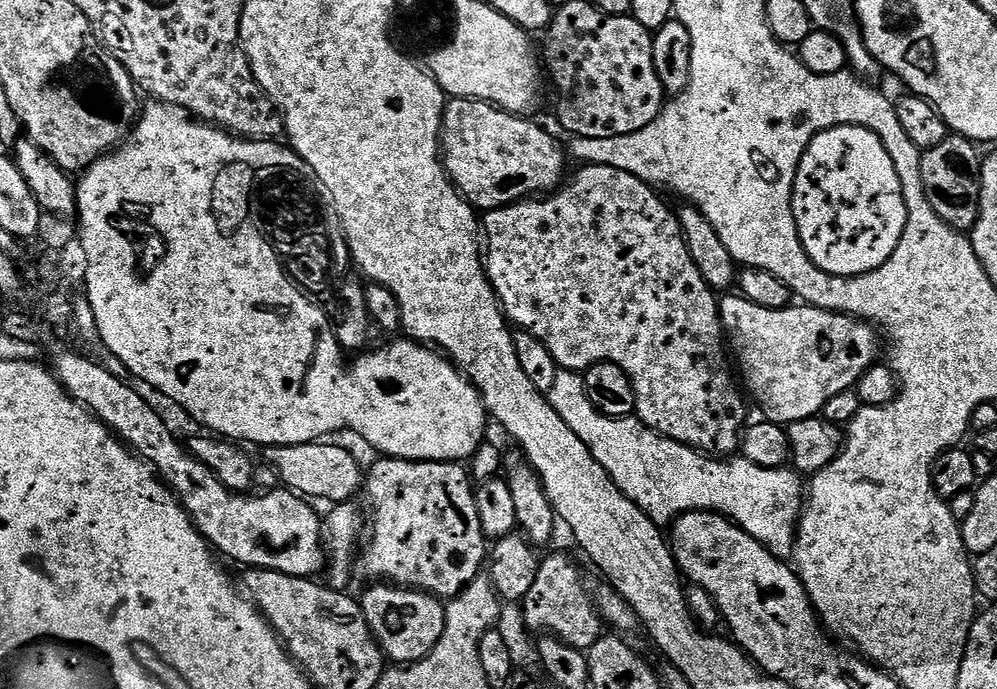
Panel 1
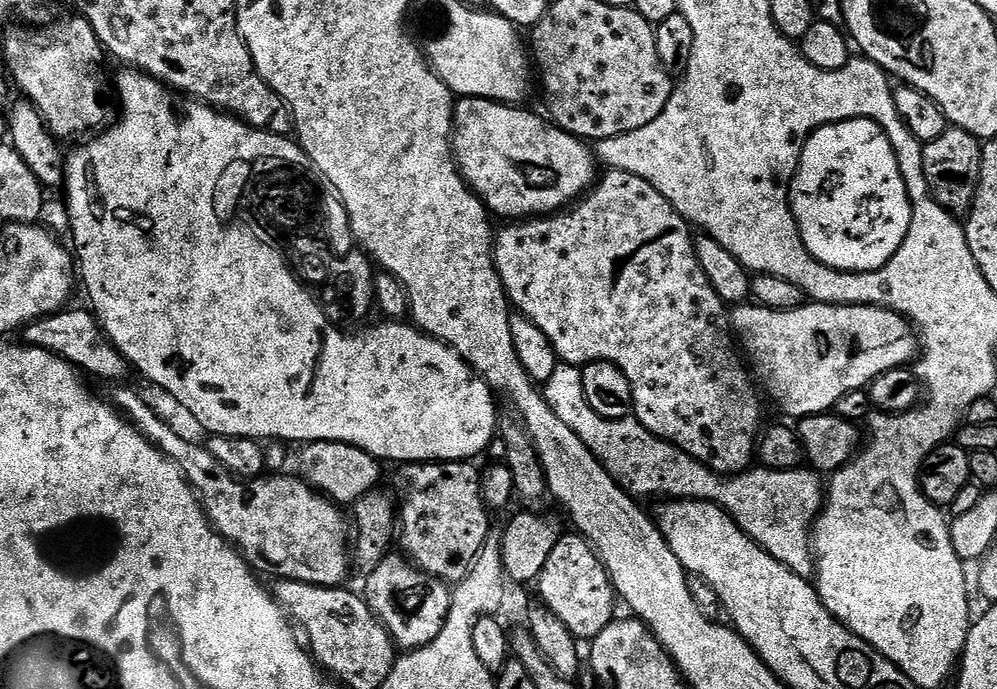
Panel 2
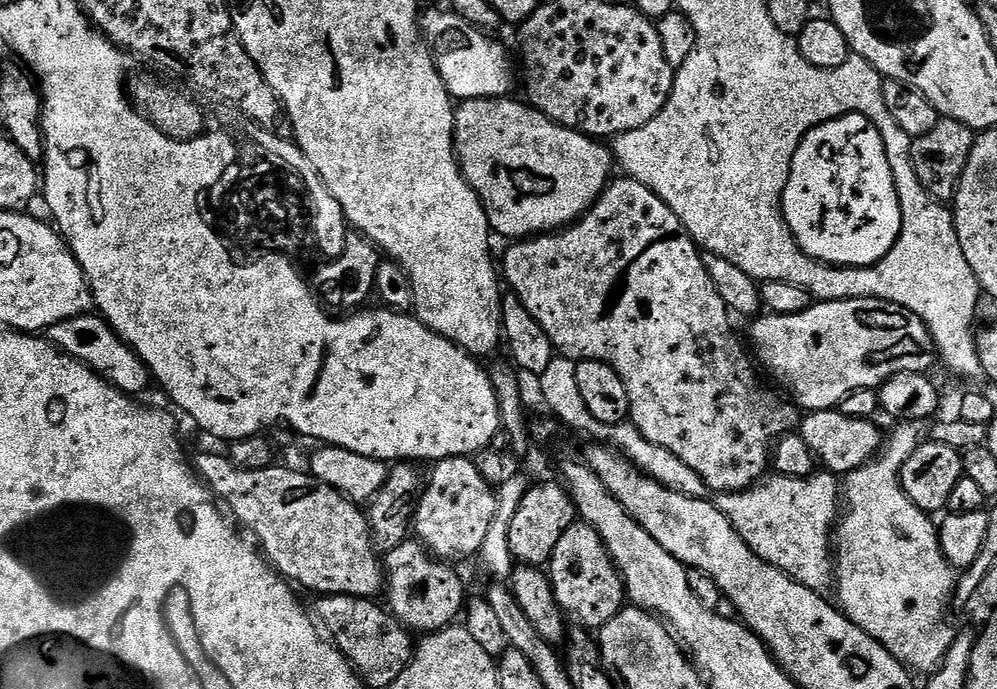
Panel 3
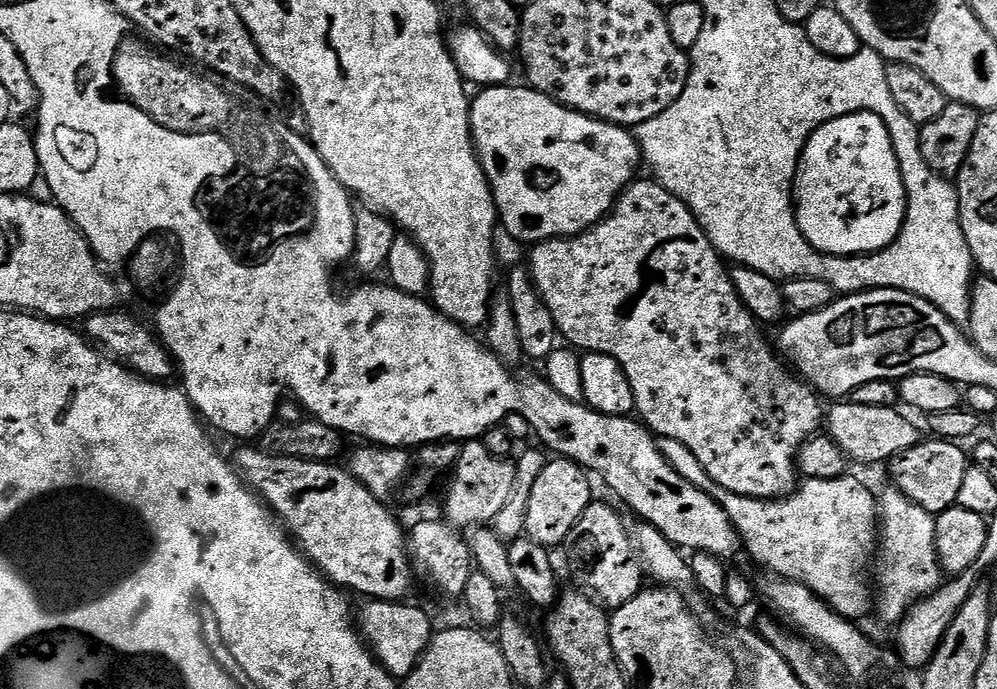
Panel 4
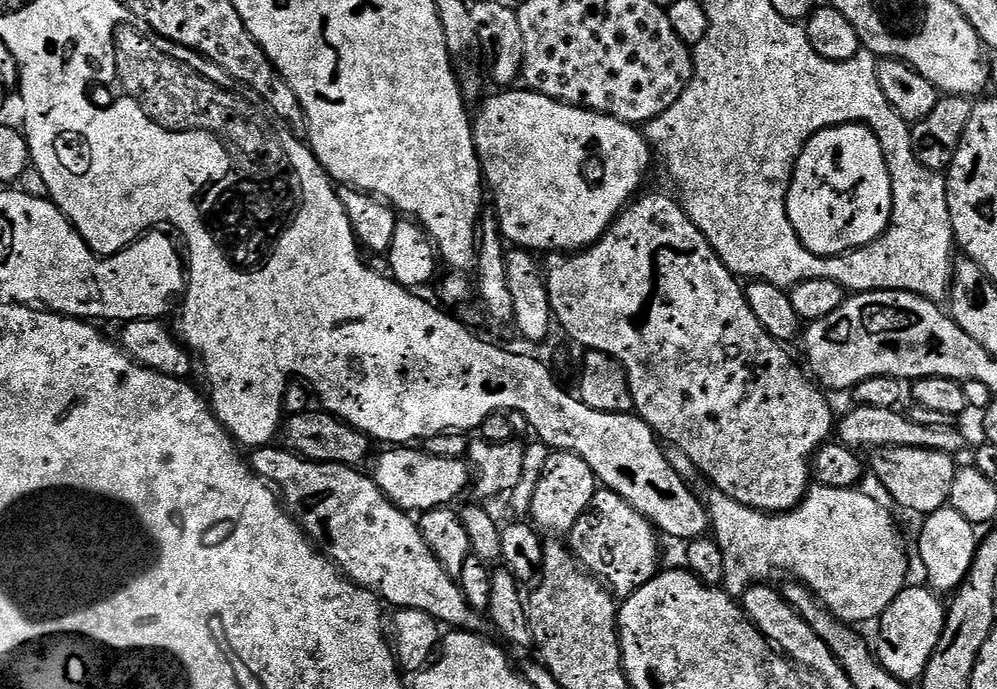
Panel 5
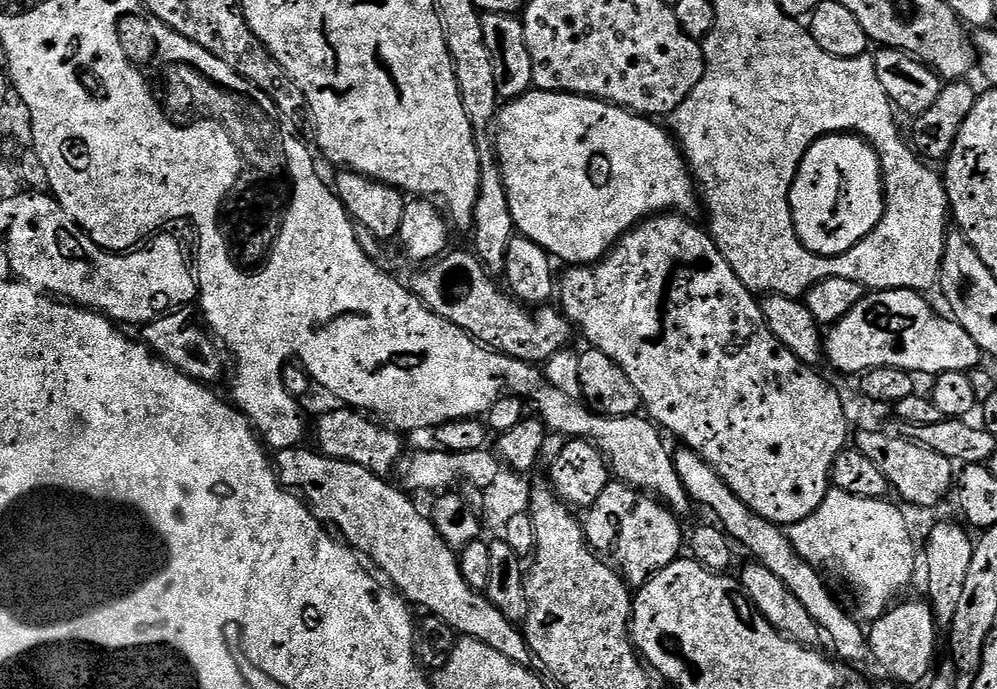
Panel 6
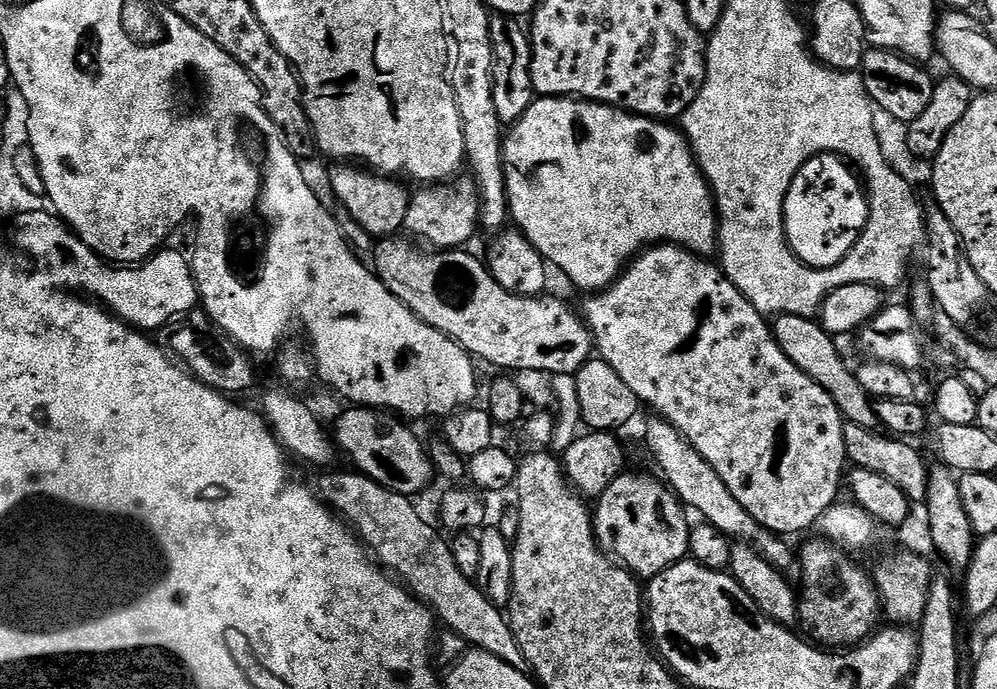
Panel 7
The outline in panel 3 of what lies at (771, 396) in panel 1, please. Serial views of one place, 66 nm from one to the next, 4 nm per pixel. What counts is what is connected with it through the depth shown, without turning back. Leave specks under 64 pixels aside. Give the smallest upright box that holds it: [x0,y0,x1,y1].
[752,298,938,412]

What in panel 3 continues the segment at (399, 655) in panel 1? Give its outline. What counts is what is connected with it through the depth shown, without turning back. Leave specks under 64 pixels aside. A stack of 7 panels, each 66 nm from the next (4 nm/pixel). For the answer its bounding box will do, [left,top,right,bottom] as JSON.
[386,538,465,634]

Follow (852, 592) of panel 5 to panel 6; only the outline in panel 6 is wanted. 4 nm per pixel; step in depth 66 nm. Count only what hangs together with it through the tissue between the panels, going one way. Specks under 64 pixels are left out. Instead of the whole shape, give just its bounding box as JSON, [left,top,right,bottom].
[787,490,918,622]

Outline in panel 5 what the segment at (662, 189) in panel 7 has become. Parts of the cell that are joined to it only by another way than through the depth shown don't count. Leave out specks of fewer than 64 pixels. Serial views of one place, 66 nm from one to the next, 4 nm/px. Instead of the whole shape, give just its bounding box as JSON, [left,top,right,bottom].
[474,90,654,254]

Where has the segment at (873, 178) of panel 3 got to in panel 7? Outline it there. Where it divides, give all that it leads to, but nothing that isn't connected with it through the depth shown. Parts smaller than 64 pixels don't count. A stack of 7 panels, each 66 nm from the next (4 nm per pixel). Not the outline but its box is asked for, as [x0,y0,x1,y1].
[784,151,868,268]

